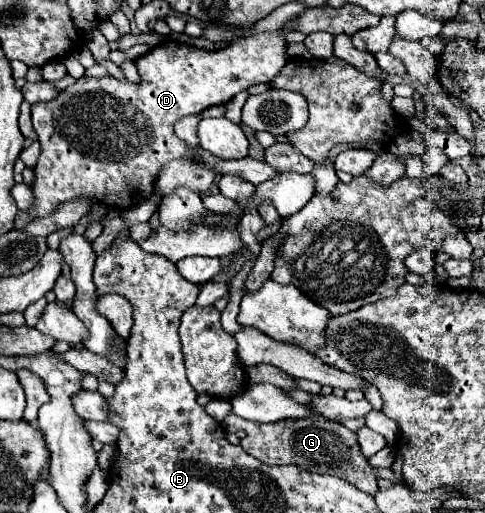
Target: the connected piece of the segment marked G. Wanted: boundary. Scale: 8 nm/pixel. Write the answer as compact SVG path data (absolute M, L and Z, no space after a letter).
M227 415L221 423L227 433L237 433L237 429L247 435L241 439L241 447L255 459L267 465L297 465L301 469L309 467L311 473L329 473L343 481L353 483L357 489L375 495L377 493L377 469L369 465L367 457L361 453L357 435L343 427L341 423L327 421L323 417L303 417L303 419L281 419L275 423L255 423L239 419L237 415Z

